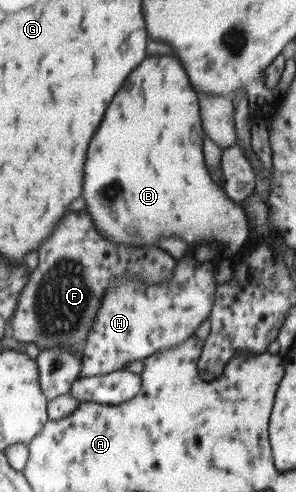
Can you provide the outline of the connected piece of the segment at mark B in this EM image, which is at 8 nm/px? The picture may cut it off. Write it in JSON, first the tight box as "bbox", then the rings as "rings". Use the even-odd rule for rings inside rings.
{"bbox":[81,56,250,258],"rings":[[[174,56],[145,57],[127,75],[125,85],[119,87],[115,99],[109,103],[91,143],[84,162],[81,197],[95,230],[111,242],[129,246],[155,247],[159,237],[181,236],[188,249],[195,244],[217,242],[221,258],[234,257],[250,234],[243,209],[233,203],[225,192],[209,177],[204,166],[202,129],[198,99],[189,85],[183,66]]]}

